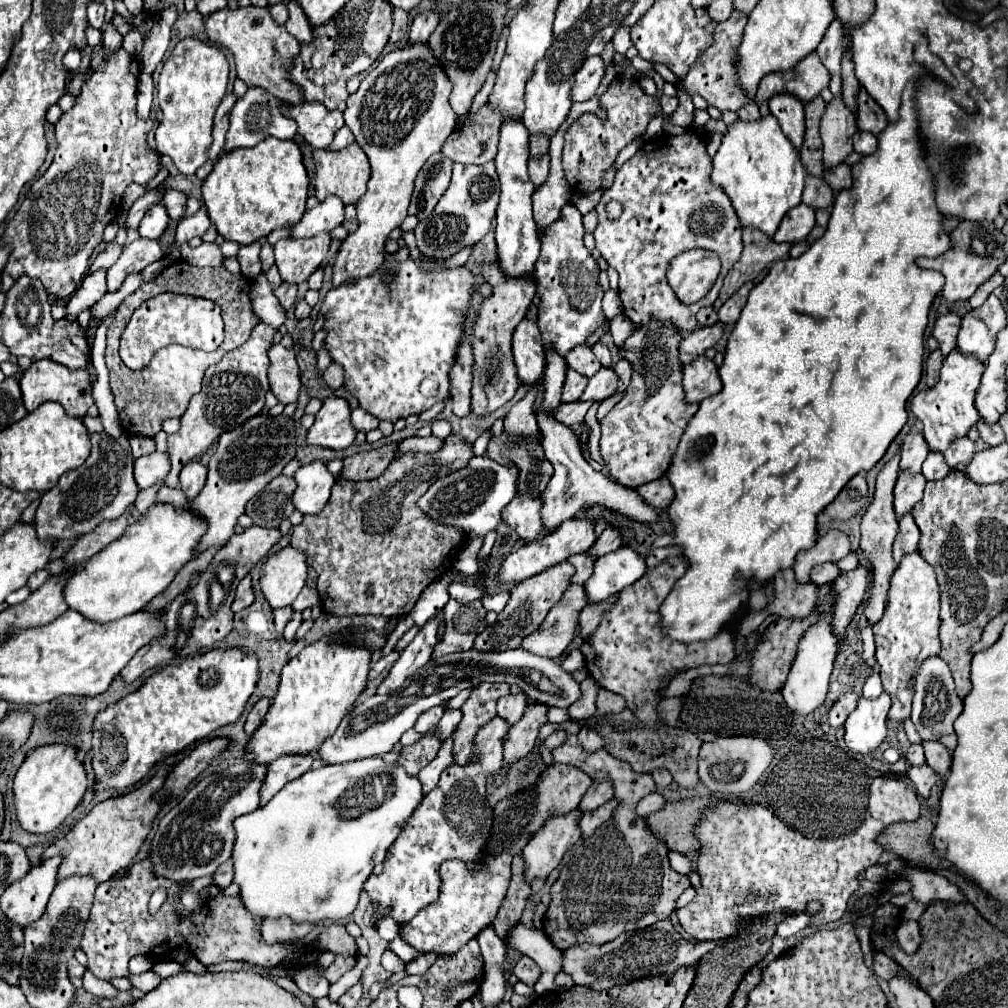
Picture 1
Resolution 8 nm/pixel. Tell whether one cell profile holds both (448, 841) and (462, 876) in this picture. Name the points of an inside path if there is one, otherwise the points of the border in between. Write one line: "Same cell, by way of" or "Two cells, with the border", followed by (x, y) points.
Two cells, with the border (432, 902), (438, 899), (440, 893), (440, 866), (446, 860), (457, 858), (466, 862), (471, 869), (475, 869), (489, 836)

